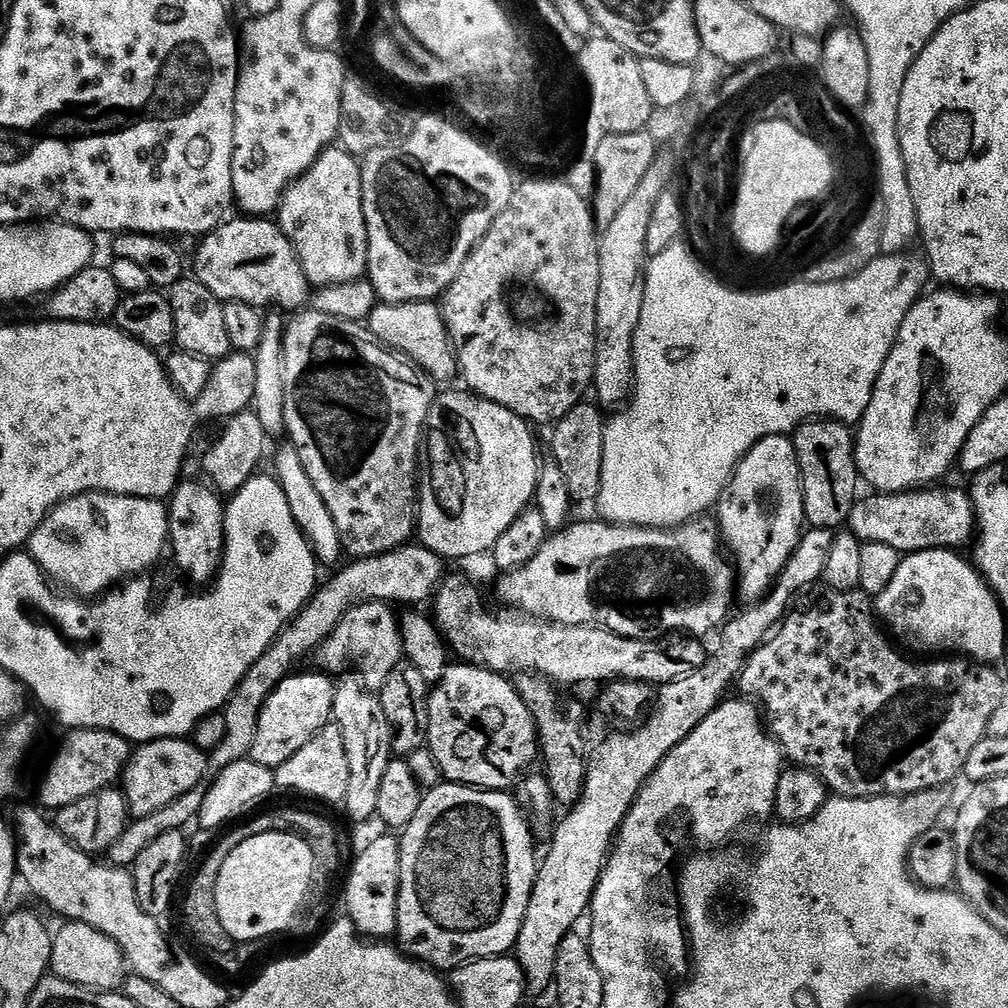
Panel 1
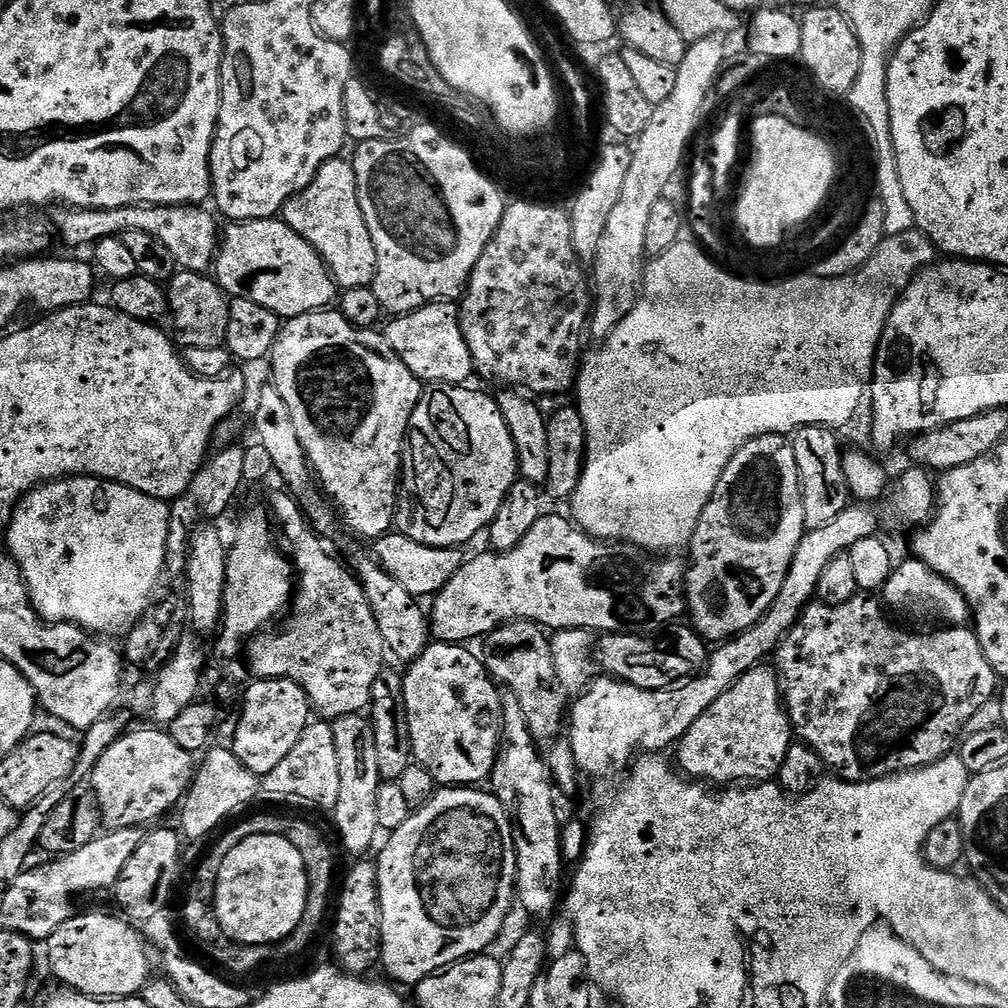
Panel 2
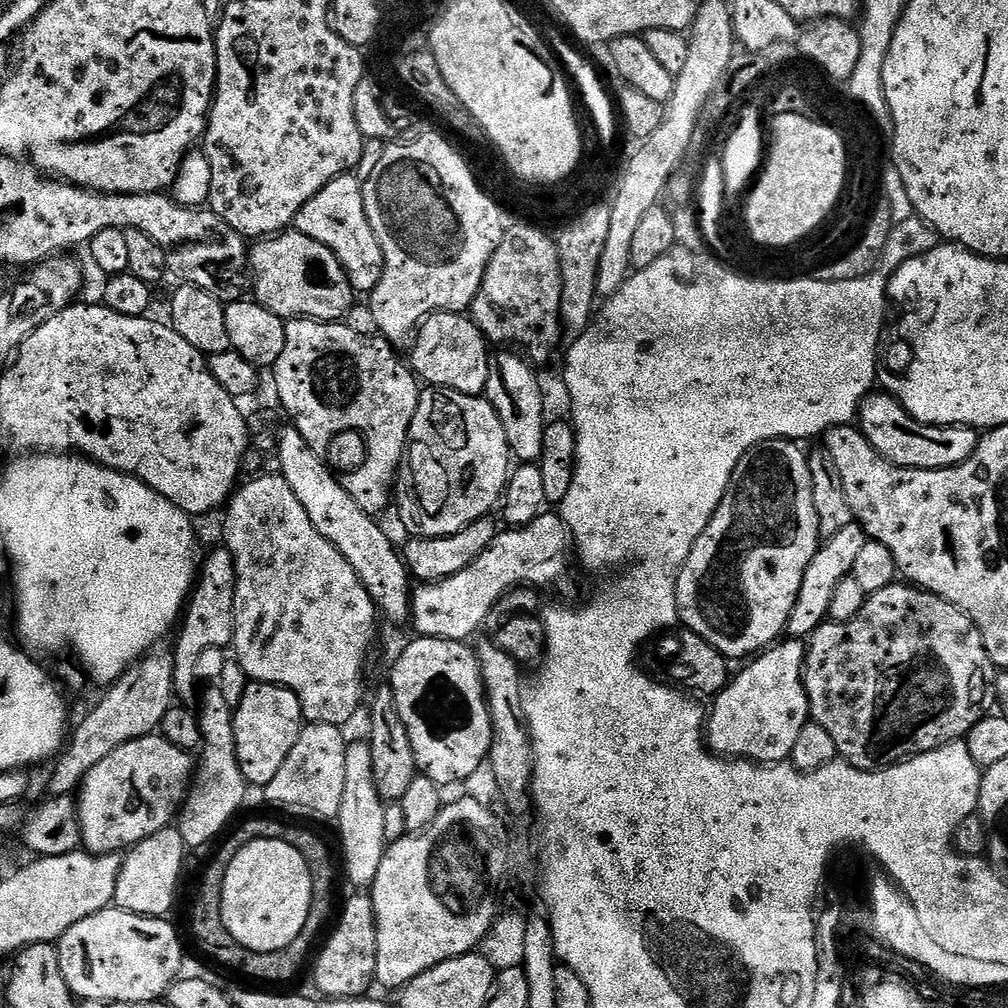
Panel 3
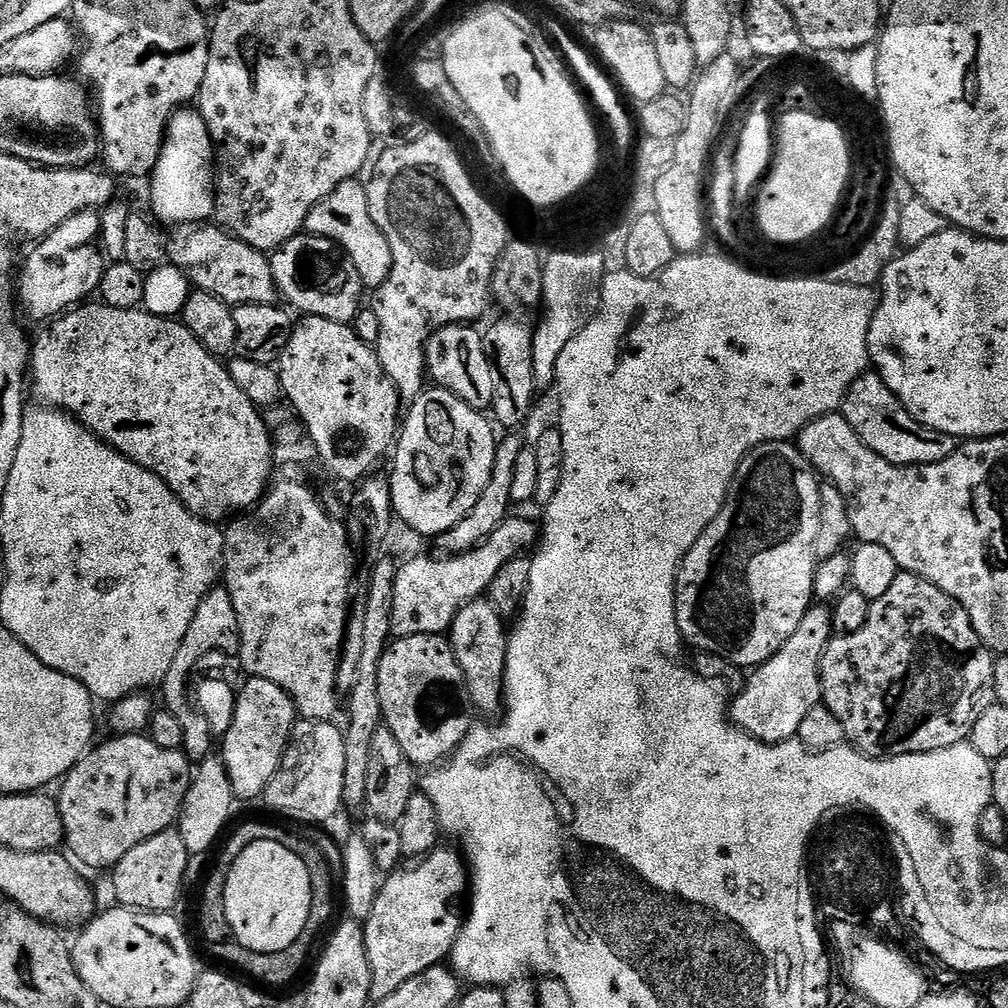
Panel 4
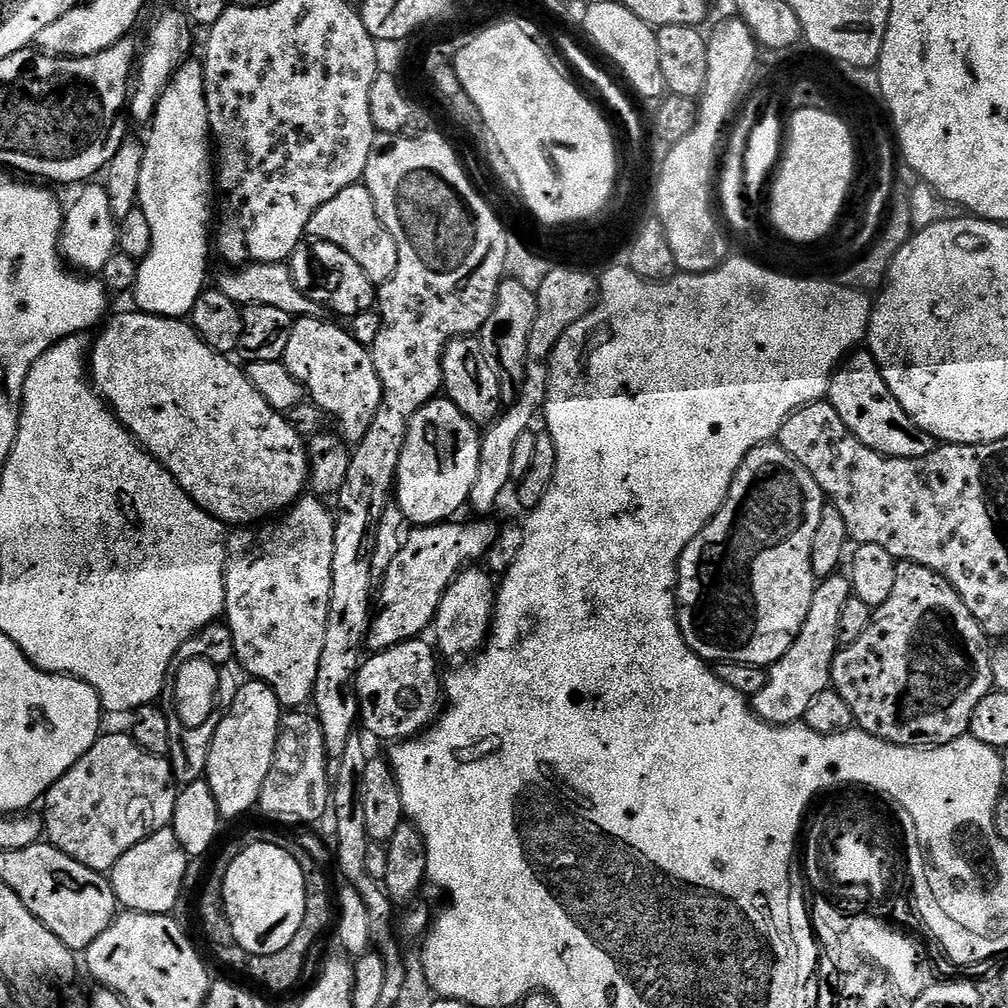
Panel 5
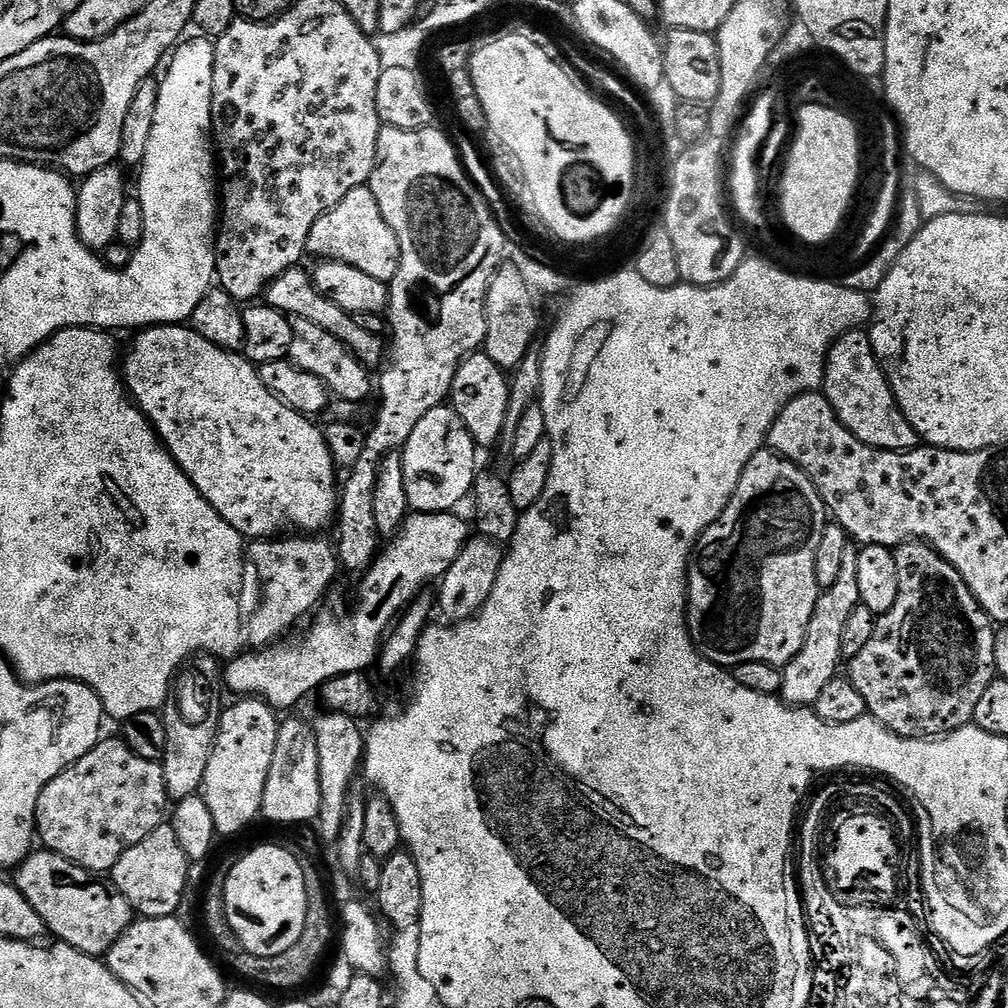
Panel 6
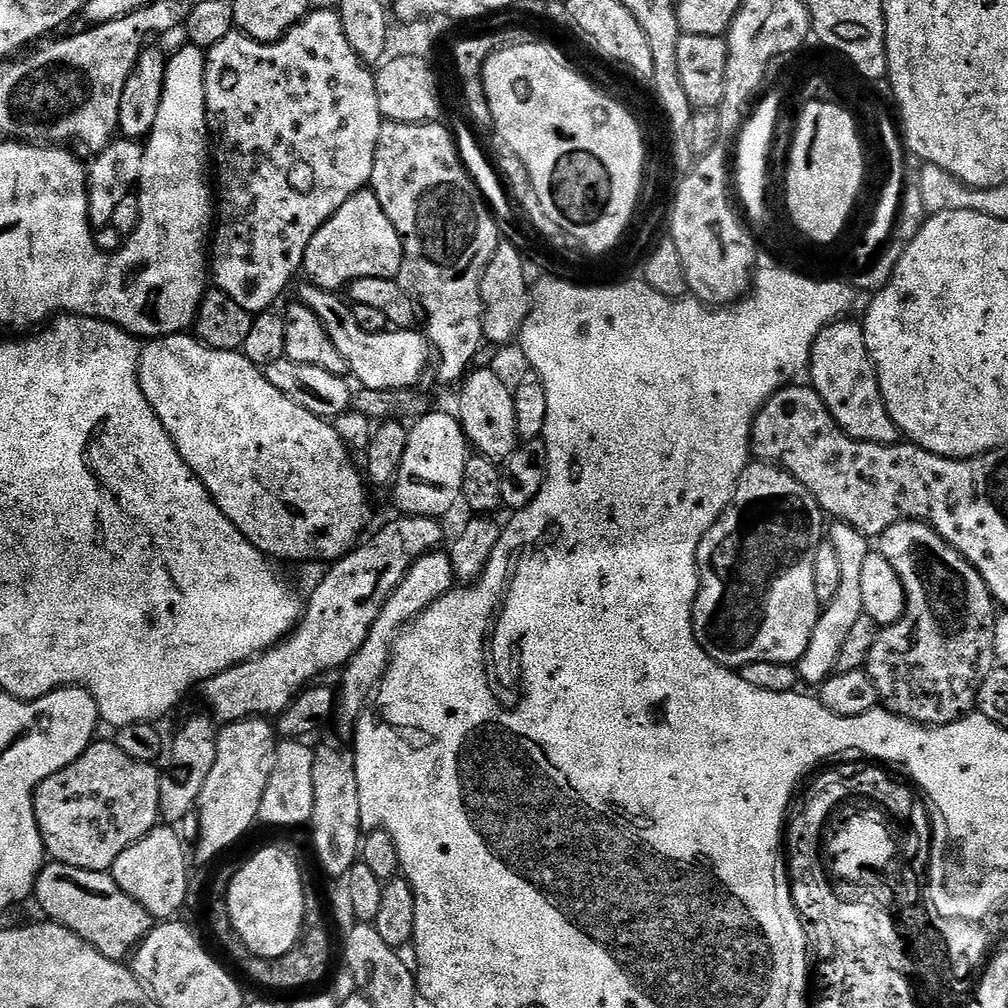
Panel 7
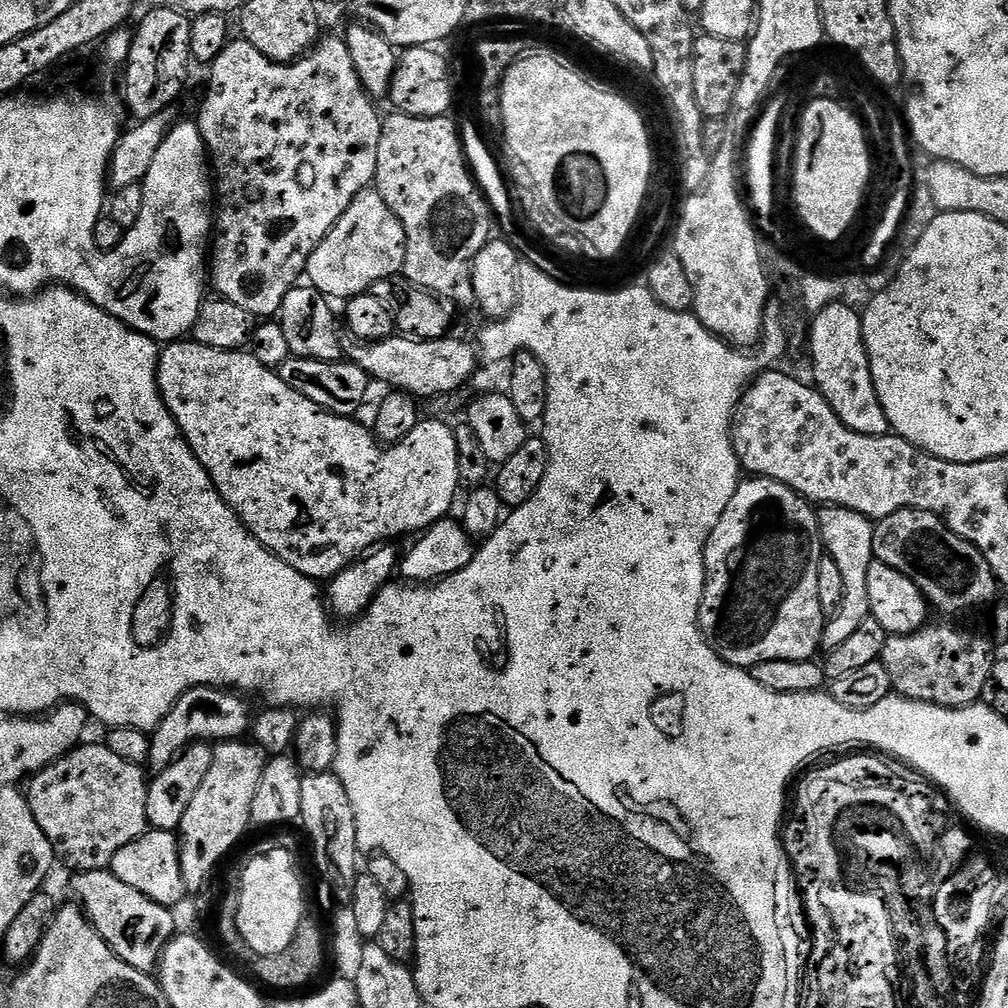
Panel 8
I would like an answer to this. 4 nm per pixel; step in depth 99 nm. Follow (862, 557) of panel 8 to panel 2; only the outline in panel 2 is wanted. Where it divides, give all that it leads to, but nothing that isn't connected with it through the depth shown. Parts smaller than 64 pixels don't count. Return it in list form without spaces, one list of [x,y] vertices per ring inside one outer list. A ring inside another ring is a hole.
[[[757,666],[751,668],[690,730],[681,738],[678,751],[680,751],[680,764],[683,775],[688,778],[695,778],[700,782],[711,782],[716,786],[732,786],[736,780],[748,780],[744,782],[768,782],[779,777],[780,767],[786,758],[786,754],[792,749],[794,733],[792,721],[788,719],[788,710],[782,699],[780,681],[777,673],[768,666]]]

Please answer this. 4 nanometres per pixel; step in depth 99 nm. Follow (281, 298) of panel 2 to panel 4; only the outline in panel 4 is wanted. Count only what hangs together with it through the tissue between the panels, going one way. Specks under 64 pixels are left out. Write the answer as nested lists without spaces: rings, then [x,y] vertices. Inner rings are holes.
[[[301,234],[275,249],[270,259],[277,293],[283,299],[285,296],[297,313],[351,325],[361,312],[360,299],[366,295],[364,283],[354,262],[350,262],[347,254],[334,242],[321,236]]]

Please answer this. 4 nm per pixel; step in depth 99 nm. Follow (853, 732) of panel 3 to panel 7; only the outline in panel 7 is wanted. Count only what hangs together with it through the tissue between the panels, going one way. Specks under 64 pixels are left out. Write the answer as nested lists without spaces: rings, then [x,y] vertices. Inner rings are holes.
[[[903,520],[894,526],[890,526],[890,530],[886,530],[878,538],[878,551],[882,554],[882,558],[886,558],[886,562],[890,562],[890,566],[894,566],[894,570],[904,587],[906,601],[902,618],[898,622],[881,627],[878,634],[878,642],[874,642],[874,647],[870,649],[870,658],[868,659],[866,670],[878,690],[880,704],[896,716],[901,716],[904,720],[913,720],[915,724],[927,724],[929,726],[954,724],[960,717],[969,715],[976,708],[978,690],[982,686],[986,674],[990,674],[993,668],[997,667],[996,651],[994,650],[994,630],[996,629],[998,605],[992,599],[982,574],[978,574],[978,570],[965,556],[958,554],[958,550],[954,550],[954,546],[950,546],[950,542],[943,540],[936,533],[936,530],[929,524],[924,523],[923,520]]]

